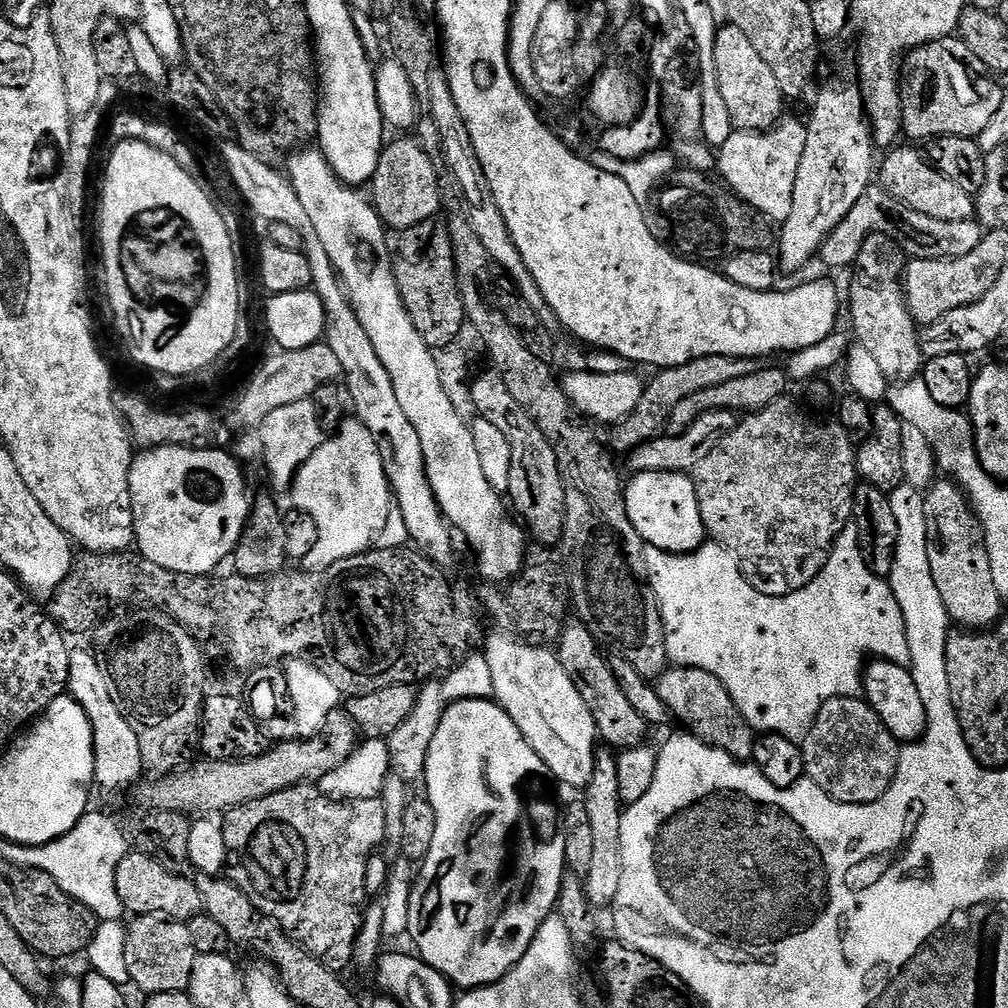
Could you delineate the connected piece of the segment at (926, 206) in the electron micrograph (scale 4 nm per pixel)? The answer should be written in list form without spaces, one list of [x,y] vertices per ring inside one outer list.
[[[893,147],[885,155],[889,156],[885,158],[884,165],[881,168],[879,165],[878,168],[879,183],[894,198],[898,198],[898,202],[910,206],[910,210],[918,210],[918,214],[939,218],[942,222],[962,222],[971,220],[977,215],[977,201],[974,199],[973,193],[962,190],[962,186],[950,182],[950,178],[946,178],[946,174],[942,174],[928,161],[927,155],[921,149],[920,152],[916,149],[919,147],[900,147]]]

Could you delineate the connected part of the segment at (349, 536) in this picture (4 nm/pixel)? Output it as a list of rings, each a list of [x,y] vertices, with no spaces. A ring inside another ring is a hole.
[[[355,418],[345,419],[335,434],[329,435],[320,447],[312,449],[308,461],[298,469],[292,486],[295,511],[314,518],[318,526],[318,542],[302,561],[303,567],[310,572],[323,572],[346,558],[369,551],[373,547],[372,539],[387,526],[388,515],[394,512],[392,485],[388,483],[382,454],[370,430],[366,430],[366,426]]]

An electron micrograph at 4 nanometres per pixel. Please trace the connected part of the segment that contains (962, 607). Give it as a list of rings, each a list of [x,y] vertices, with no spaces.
[[[937,479],[923,495],[930,569],[951,623],[964,630],[987,630],[1001,619],[1005,601],[994,582],[983,526],[964,489],[951,479]]]

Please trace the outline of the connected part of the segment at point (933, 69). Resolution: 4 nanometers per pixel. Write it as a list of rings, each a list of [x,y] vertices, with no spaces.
[[[955,35],[947,36],[945,40],[929,40],[927,44],[923,44],[920,48],[911,49],[903,57],[902,60],[902,83],[900,86],[900,101],[902,102],[902,114],[904,115],[904,127],[902,129],[905,137],[909,136],[909,141],[920,142],[916,140],[924,140],[923,142],[931,142],[937,136],[971,136],[979,137],[982,130],[986,130],[986,126],[990,126],[990,118],[994,118],[994,114],[998,114],[998,106],[1002,106],[1002,98],[1006,94],[1005,89],[1001,88],[992,75],[986,70],[986,66],[982,66],[982,62],[978,62],[978,58],[974,58],[974,54],[970,54],[970,46],[966,46],[964,41]]]

